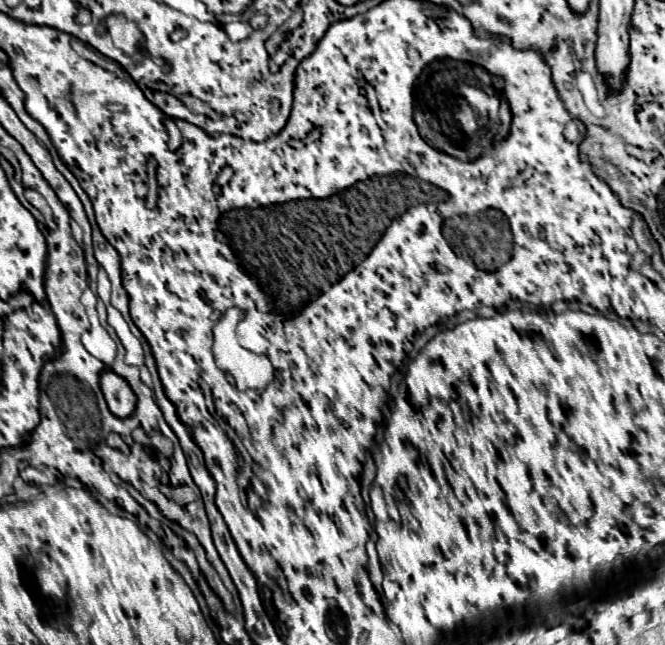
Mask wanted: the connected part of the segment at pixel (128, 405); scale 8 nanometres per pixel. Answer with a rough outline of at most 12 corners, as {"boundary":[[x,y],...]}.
{"boundary":[[101,374],[101,390],[117,418],[135,412],[137,396],[121,376]]}

